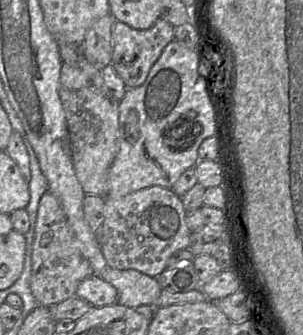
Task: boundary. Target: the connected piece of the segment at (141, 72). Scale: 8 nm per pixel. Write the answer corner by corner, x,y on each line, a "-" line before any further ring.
159,18
149,29
139,30
115,21
112,28
112,62
116,73
124,81
127,88
141,86
163,49
174,39
175,27
163,18

